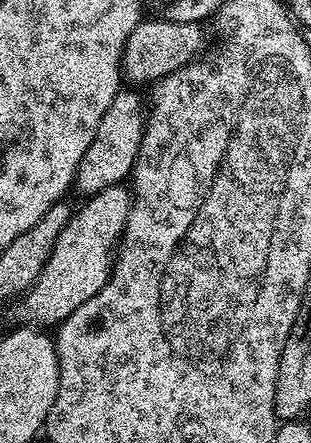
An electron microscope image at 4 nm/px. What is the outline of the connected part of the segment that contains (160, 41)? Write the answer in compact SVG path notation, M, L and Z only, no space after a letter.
M164 16L147 17L139 22L128 36L122 57L122 77L131 87L143 88L160 81L164 76L184 68L195 58L202 57L206 46L206 26L201 22L180 24L168 21Z

